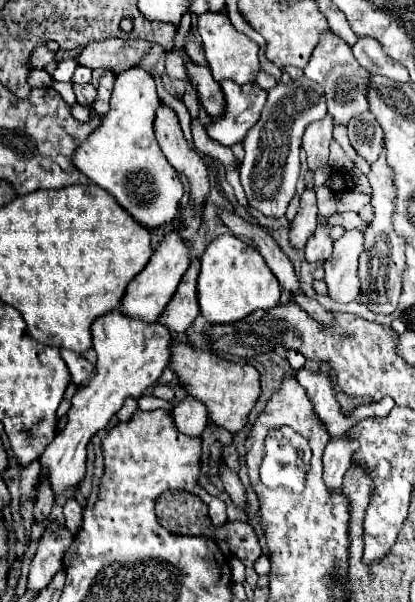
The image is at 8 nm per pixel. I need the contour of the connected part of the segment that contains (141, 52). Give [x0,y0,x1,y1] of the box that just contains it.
[76,39,150,73]

